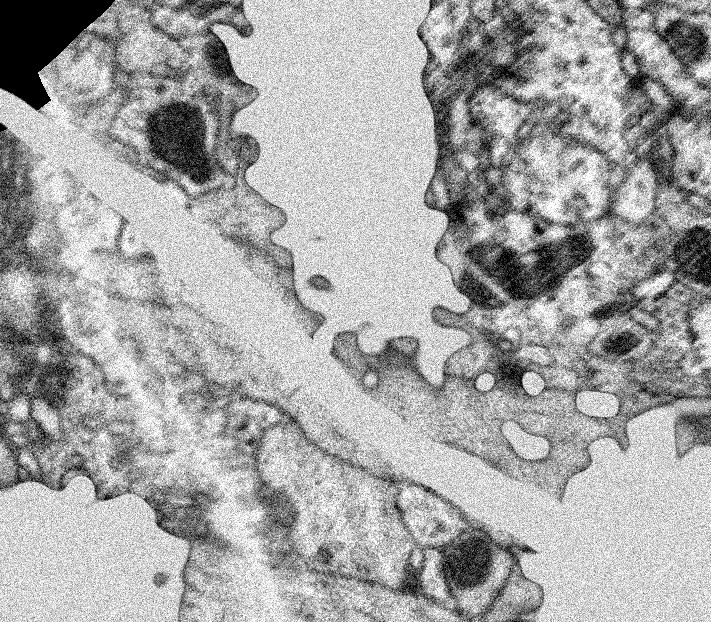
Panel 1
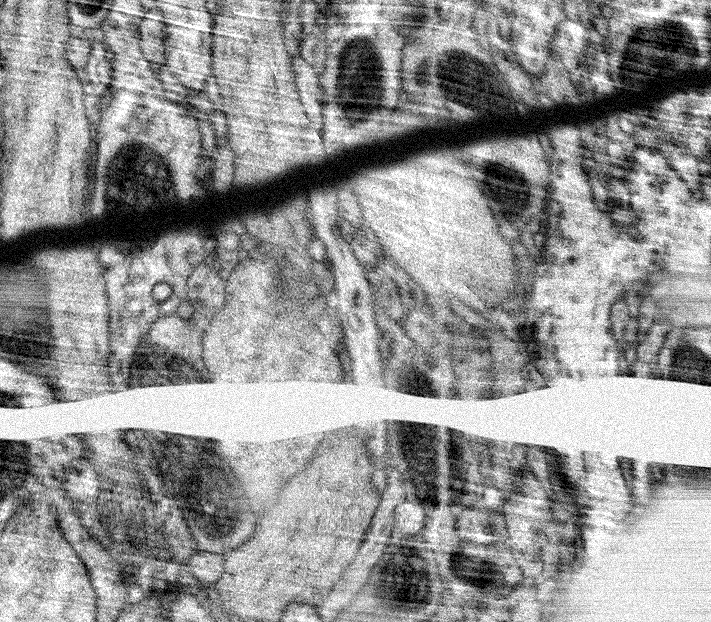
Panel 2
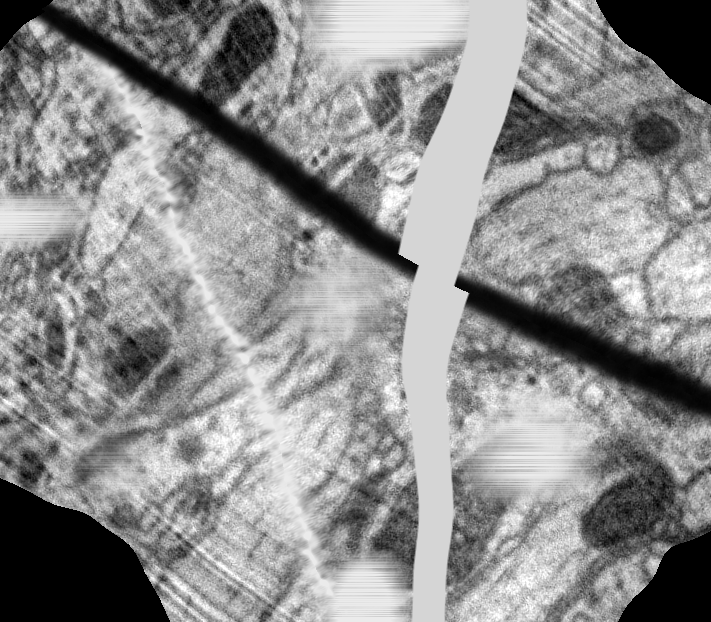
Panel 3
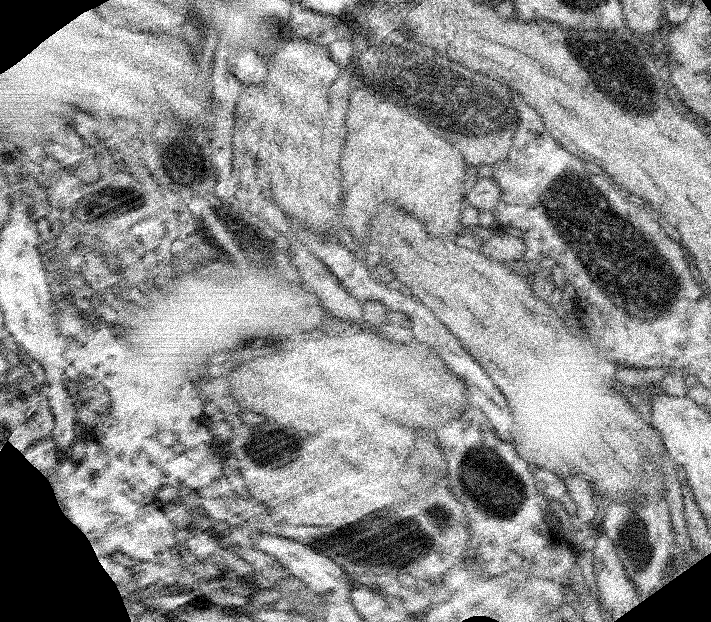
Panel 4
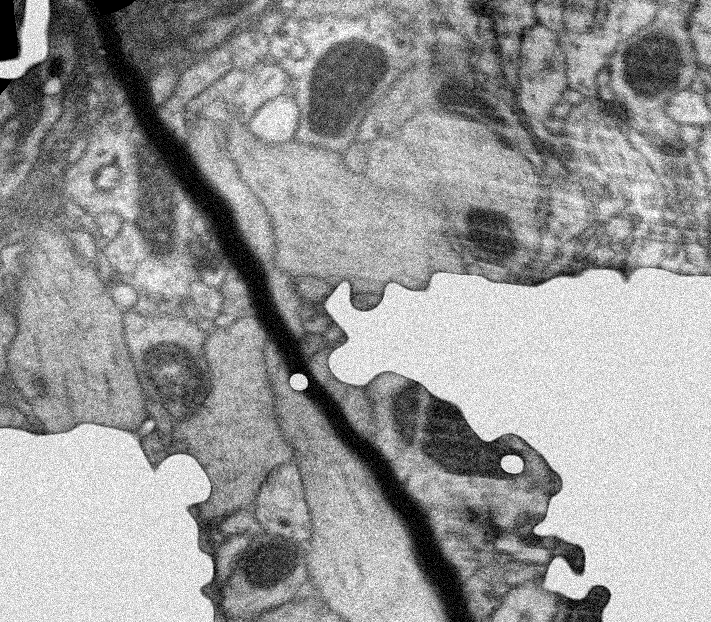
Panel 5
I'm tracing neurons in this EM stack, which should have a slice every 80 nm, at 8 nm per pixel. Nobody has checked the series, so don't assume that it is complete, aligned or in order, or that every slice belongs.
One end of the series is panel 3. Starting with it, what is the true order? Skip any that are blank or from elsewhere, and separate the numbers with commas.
3, 2, 4, 5, 1

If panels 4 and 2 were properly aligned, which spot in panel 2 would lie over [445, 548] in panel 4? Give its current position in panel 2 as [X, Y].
[431, 40]

